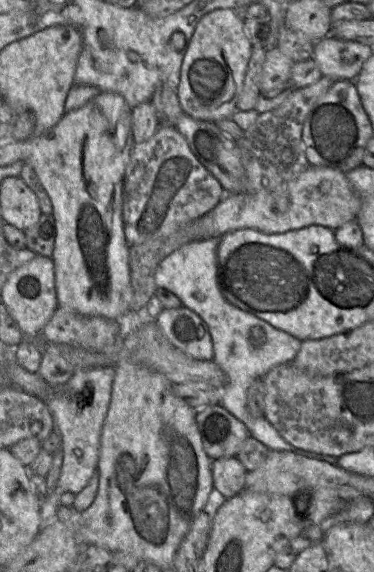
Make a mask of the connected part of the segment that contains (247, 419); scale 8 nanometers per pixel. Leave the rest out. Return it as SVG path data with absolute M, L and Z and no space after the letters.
M219 239L192 241L172 252L162 260L156 270L156 286L171 291L182 301L183 306L196 312L207 324L213 342L213 361L227 376L227 382L220 390L220 404L245 424L251 437L270 450L288 451L306 458L336 464L338 457L297 448L285 441L264 416L255 418L249 413L247 390L250 384L255 379L263 378L272 368L290 363L298 353L302 341L239 309L223 297L217 284Z

